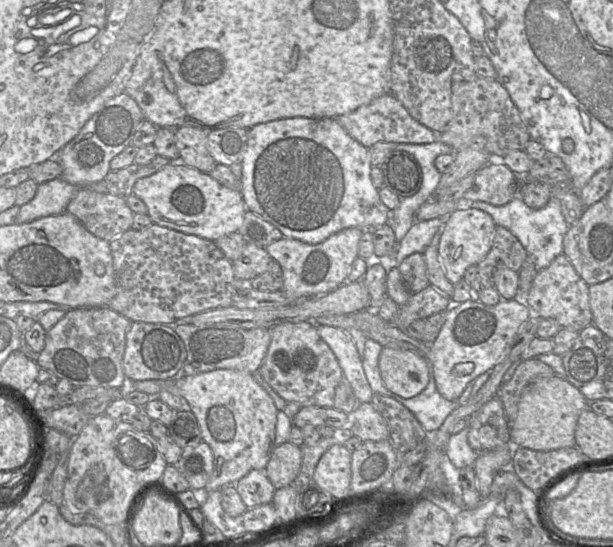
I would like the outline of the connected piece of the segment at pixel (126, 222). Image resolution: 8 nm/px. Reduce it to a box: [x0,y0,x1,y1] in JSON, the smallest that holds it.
[66,188,134,242]

